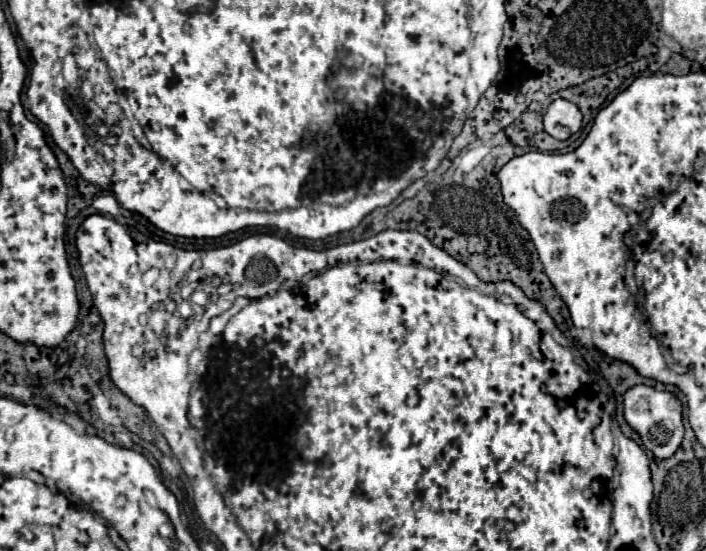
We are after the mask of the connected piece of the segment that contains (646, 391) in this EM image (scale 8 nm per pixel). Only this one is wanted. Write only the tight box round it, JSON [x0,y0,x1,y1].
[623,384,683,458]

